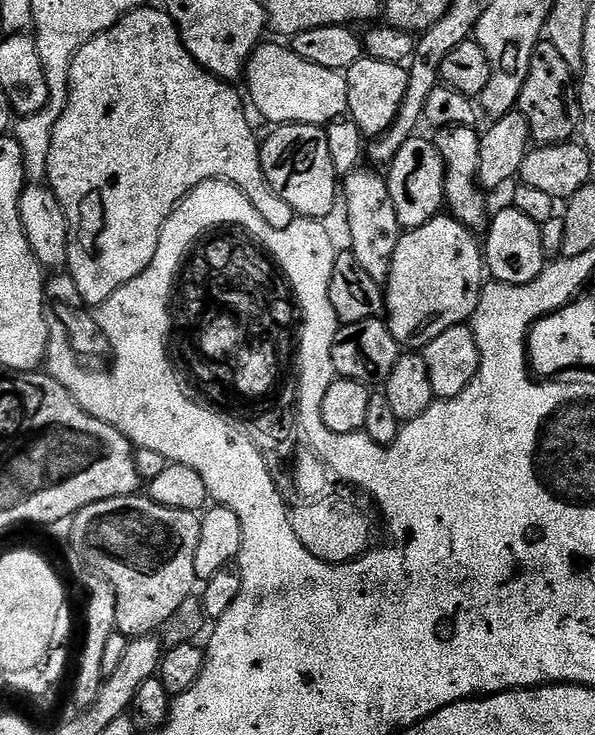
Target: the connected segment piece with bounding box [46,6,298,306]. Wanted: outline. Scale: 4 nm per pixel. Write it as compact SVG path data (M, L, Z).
M145 6L145 7L142 7L142 8L135 8L135 9L134 9L134 11L132 11L132 12L128 12L128 13L127 13L127 14L126 14L126 15L125 15L125 16L124 16L124 17L122 17L122 19L120 19L120 20L119 20L119 22L117 22L117 23L116 23L116 24L115 24L115 25L114 25L114 26L110 26L110 30L106 30L106 31L105 31L105 32L103 32L103 33L102 33L102 34L98 34L98 35L97 35L97 36L96 36L96 37L95 37L95 38L94 38L94 39L92 39L92 40L91 40L91 41L90 41L90 42L86 42L86 46L82 46L82 50L78 50L78 54L77 54L77 55L76 55L76 57L75 57L75 58L74 58L74 62L73 62L73 63L72 63L72 65L71 65L71 66L70 66L70 94L69 94L69 95L68 95L68 101L67 101L67 102L66 102L66 110L62 110L62 118L58 118L58 126L54 126L54 130L53 130L53 131L52 131L52 137L51 137L51 138L50 138L50 162L49 162L49 163L48 163L48 178L47 178L47 181L46 181L46 183L47 183L47 185L48 185L48 187L49 187L49 188L51 188L51 190L52 190L52 192L53 192L53 193L54 193L54 194L55 194L55 195L56 195L56 197L57 197L57 198L58 198L58 202L62 202L62 210L63 210L63 211L64 211L64 213L65 213L65 214L66 214L66 222L67 222L67 223L68 223L68 225L69 225L69 226L70 226L70 234L69 234L69 235L68 235L68 267L67 267L67 269L66 269L66 271L67 271L67 273L68 273L68 275L69 275L69 276L72 276L72 277L73 277L73 278L74 278L74 282L75 282L75 284L76 284L76 285L77 285L77 286L78 286L78 291L79 291L79 292L81 292L81 293L82 293L82 298L83 298L83 299L84 299L84 300L85 300L85 301L86 301L86 303L88 303L88 305L89 305L89 306L98 306L98 305L99 305L99 304L101 304L101 303L102 303L102 302L106 302L106 298L110 298L110 294L114 294L114 290L118 290L118 289L119 289L119 288L121 288L121 287L122 287L122 286L126 286L126 282L130 282L130 278L138 278L138 274L142 274L142 270L146 270L146 266L150 266L150 261L152 261L152 259L154 259L154 250L158 250L158 238L159 238L159 237L160 237L160 235L161 235L161 234L162 234L162 226L166 226L166 218L170 218L170 214L171 214L171 213L172 213L172 212L173 212L173 210L174 210L174 209L176 209L176 205L178 205L178 204L180 204L180 203L181 203L181 202L182 202L182 198L183 198L183 197L184 197L184 196L185 196L185 195L186 195L186 193L188 193L188 192L189 192L189 191L190 191L190 190L194 190L194 186L198 186L198 185L199 185L199 184L201 184L201 183L202 183L202 182L206 182L206 181L207 181L207 180L215 180L215 179L217 179L217 180L227 180L227 181L228 181L228 183L229 183L229 184L233 184L233 185L234 185L234 186L238 186L238 187L239 187L239 188L240 188L240 189L242 189L242 190L243 190L243 192L244 192L244 193L246 193L246 195L248 195L248 197L249 197L249 198L250 198L250 202L251 202L251 203L252 203L252 205L253 205L253 206L255 206L255 208L256 208L256 209L257 209L257 210L258 210L258 214L262 214L262 218L266 218L266 222L270 222L270 226L274 226L274 230L286 230L286 226L290 226L290 222L294 222L294 221L295 221L295 220L296 220L296 219L297 219L297 218L298 218L298 217L297 217L297 214L296 214L296 212L295 212L295 211L294 211L294 210L293 210L293 208L291 208L291 207L290 207L290 206L286 206L286 202L282 202L282 198L278 198L278 194L274 194L274 190L273 190L273 189L272 189L272 187L271 187L271 186L270 186L270 182L269 182L269 181L268 181L268 179L267 179L267 178L266 178L266 174L265 174L265 173L264 173L264 171L263 171L263 170L262 170L262 166L261 166L261 165L260 165L260 145L261 145L261 141L260 141L260 140L259 140L259 139L258 139L258 136L257 136L257 140L256 140L256 136L255 136L255 134L254 134L254 133L252 133L252 124L251 124L251 122L250 122L250 121L248 121L248 116L247 116L247 114L246 114L246 113L244 113L244 104L245 104L245 101L244 101L244 100L243 100L243 99L242 99L242 96L241 96L241 100L242 100L242 101L240 101L240 96L239 96L239 94L238 94L238 93L236 93L236 92L235 92L235 90L234 90L234 89L232 89L232 88L235 88L235 87L233 87L233 85L232 85L232 84L231 84L231 83L229 83L229 81L227 81L227 80L220 80L220 79L219 79L219 78L218 78L218 77L217 77L217 76L211 76L211 74L209 74L209 72L208 72L208 71L206 71L206 70L205 70L205 69L204 69L204 68L203 68L203 66L202 66L202 65L201 65L201 64L199 64L199 62L198 62L198 61L196 61L196 60L195 60L195 59L194 59L194 58L193 58L193 56L191 56L191 55L190 55L190 54L189 54L189 53L188 53L188 51L187 51L187 50L186 50L186 46L185 46L185 45L184 45L184 44L183 44L183 42L181 42L181 40L180 40L180 31L179 31L179 30L178 30L178 26L177 26L177 25L176 25L176 24L175 24L175 22L174 22L174 21L172 21L172 19L171 19L171 18L170 18L170 17L168 17L168 14L167 14L167 12L165 12L165 11L164 11L164 9L163 9L163 7L160 7L160 6L156 6L156 8L151 8L151 6Z

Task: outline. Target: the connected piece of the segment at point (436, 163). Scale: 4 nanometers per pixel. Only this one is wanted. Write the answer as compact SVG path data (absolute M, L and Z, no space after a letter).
M422 136L410 137L386 168L390 199L394 201L394 214L398 214L398 226L402 230L426 226L445 207L444 159L435 143L431 139L423 140Z

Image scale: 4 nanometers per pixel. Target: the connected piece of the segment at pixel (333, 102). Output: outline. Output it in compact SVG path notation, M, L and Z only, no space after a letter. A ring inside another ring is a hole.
M262 42L248 60L243 79L248 80L248 96L252 104L269 120L269 125L318 124L327 126L348 111L348 77L343 72L314 66L306 58L298 58L291 47Z

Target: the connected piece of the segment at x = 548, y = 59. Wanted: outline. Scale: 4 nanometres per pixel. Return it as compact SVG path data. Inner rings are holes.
M546 38L541 39L530 58L529 73L522 86L518 111L528 120L530 134L537 145L562 144L578 132L578 116L568 112L568 91L574 88L574 73L562 59L562 54Z

